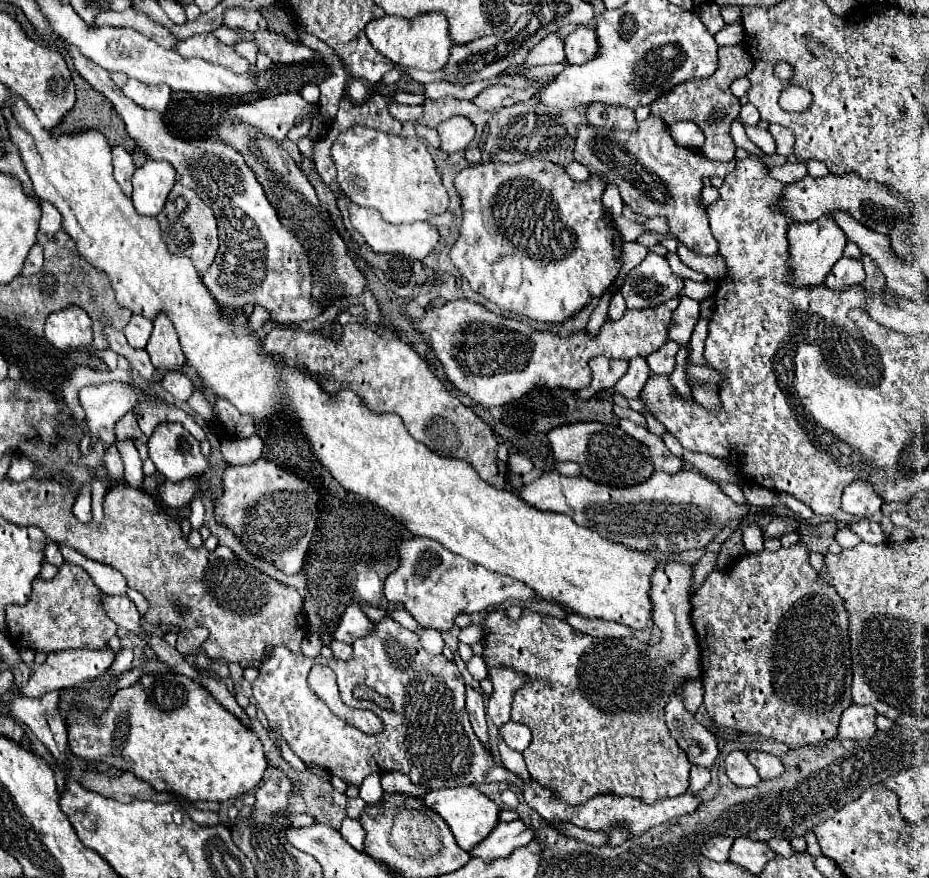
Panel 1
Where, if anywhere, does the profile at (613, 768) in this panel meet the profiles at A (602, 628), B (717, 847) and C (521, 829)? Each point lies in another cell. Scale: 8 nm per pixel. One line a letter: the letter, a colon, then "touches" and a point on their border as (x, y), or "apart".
A: touches (594, 635)
B: apart
C: apart

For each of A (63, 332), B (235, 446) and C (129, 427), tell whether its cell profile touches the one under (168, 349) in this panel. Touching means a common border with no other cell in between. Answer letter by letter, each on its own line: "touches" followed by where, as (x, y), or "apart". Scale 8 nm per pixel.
A: apart
B: apart
C: apart

